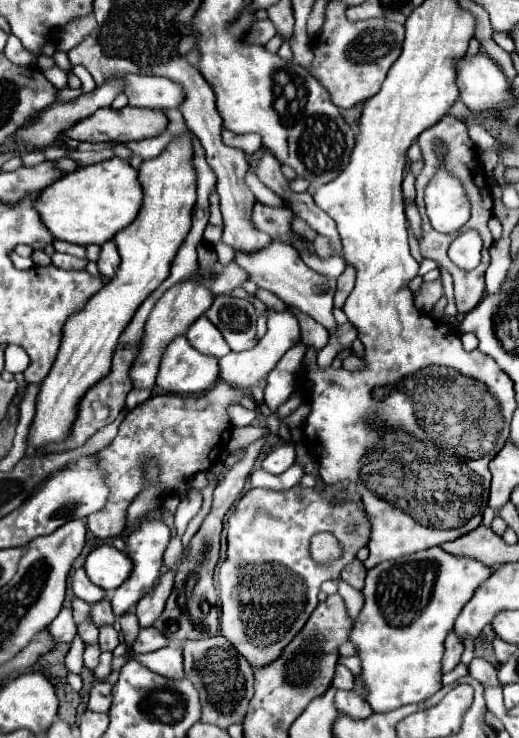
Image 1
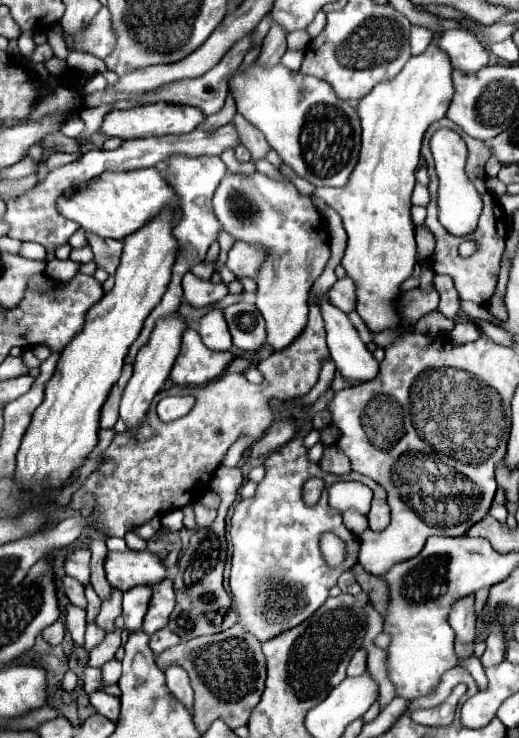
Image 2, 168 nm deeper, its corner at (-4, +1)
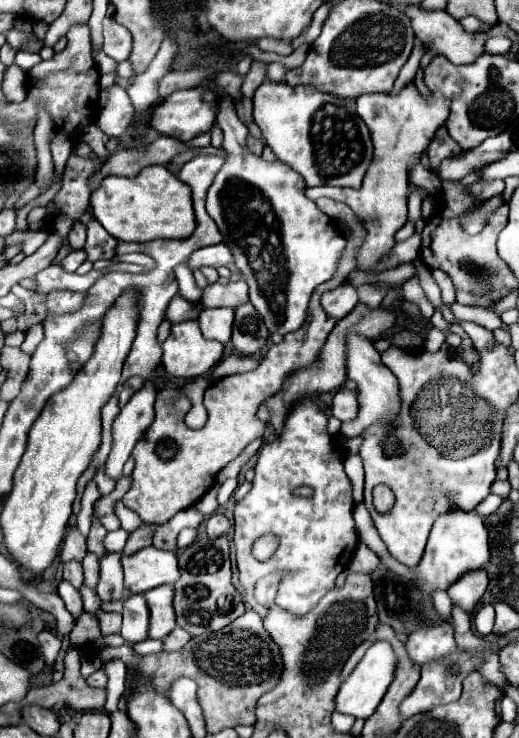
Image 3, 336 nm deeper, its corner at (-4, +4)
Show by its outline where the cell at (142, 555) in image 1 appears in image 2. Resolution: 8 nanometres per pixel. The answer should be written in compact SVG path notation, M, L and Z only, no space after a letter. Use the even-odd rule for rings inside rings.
M135 586L123 592L123 620L129 632L141 630L149 598L151 598L151 586Z

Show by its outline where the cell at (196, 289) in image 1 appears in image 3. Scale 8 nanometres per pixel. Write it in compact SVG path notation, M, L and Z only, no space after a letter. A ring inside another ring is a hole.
M153 379L145 381L145 387L131 397L131 401L121 409L117 419L111 425L113 447L105 463L105 475L113 481L121 477L123 465L129 459L135 443L143 437L147 427L151 425L155 411L155 383Z

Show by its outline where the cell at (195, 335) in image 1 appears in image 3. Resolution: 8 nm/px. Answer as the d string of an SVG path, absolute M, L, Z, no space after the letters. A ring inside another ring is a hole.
M229 307L203 309L199 315L199 325L207 339L217 339L221 343L227 343L231 339L233 309L229 309Z

